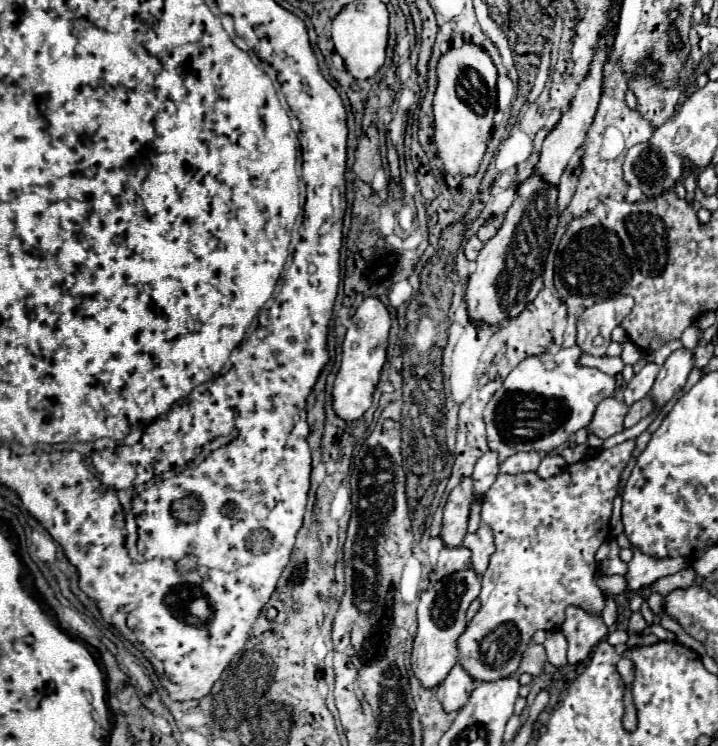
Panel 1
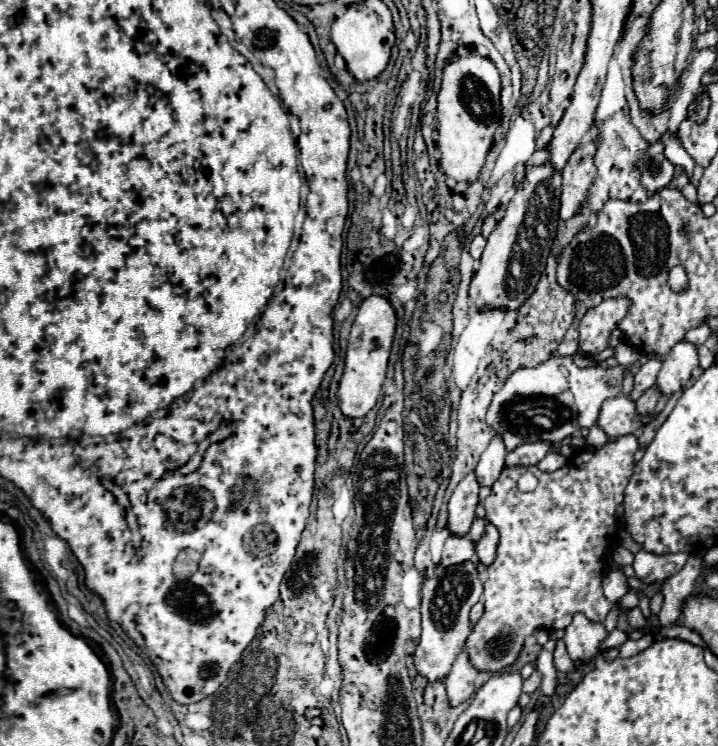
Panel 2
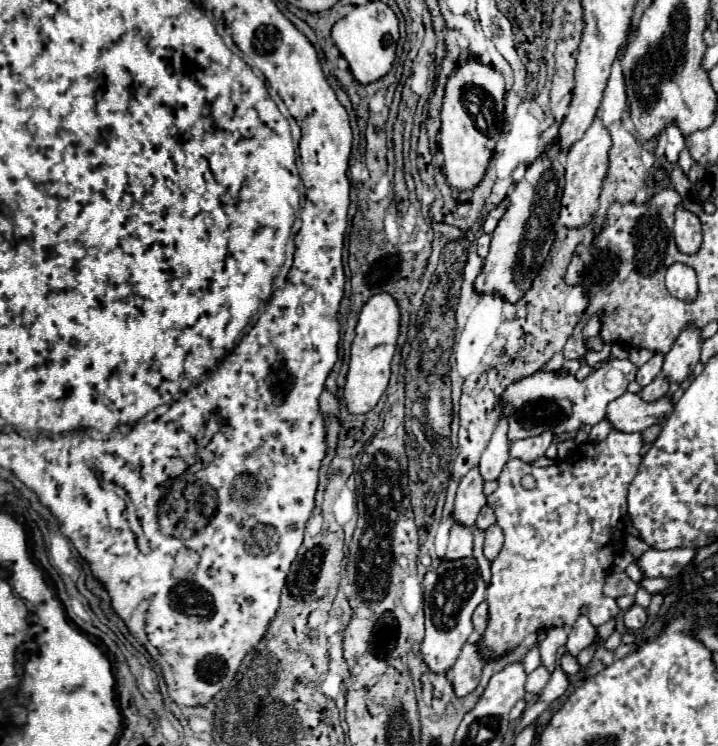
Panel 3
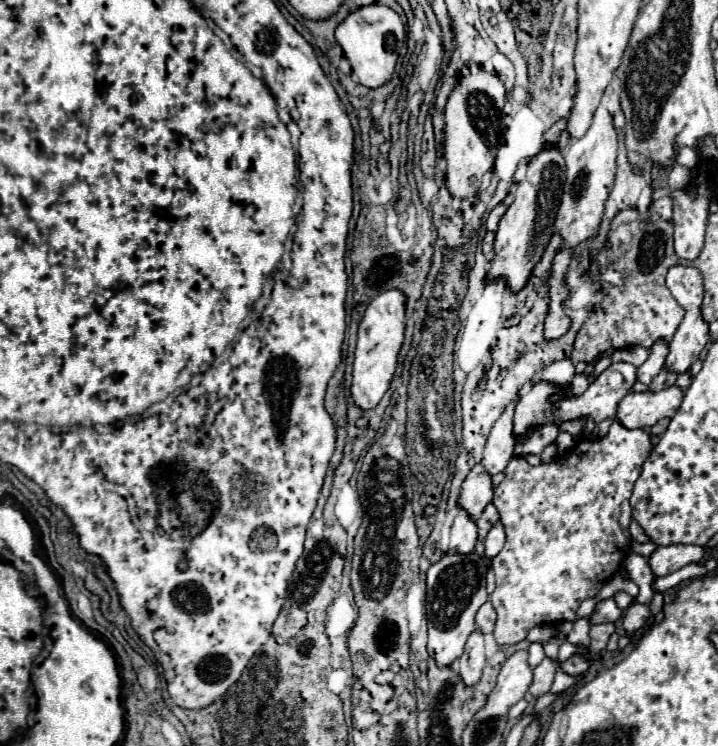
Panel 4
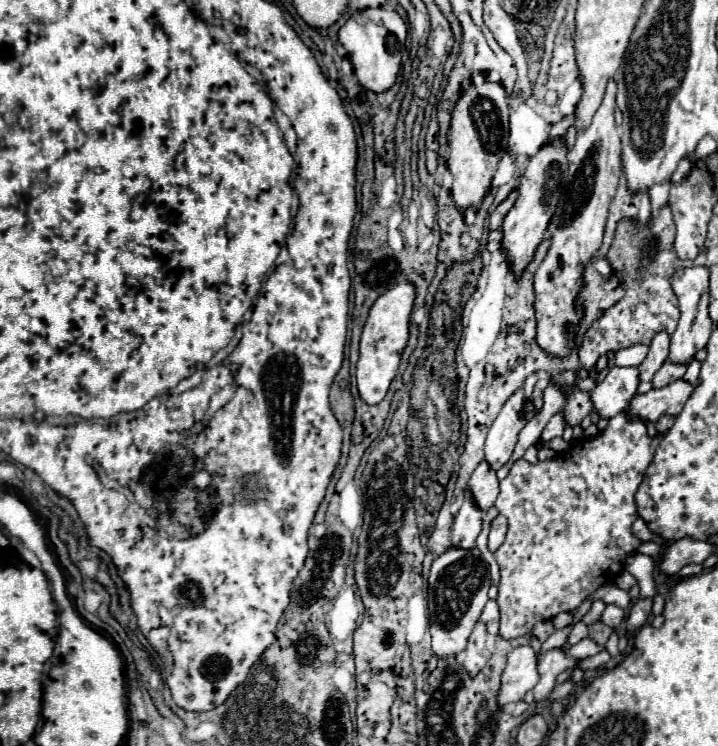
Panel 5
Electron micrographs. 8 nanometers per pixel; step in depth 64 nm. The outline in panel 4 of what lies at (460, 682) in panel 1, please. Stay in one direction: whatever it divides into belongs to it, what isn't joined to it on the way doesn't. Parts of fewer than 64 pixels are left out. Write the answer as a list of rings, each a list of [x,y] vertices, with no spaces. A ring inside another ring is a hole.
[[[472,632],[464,646],[464,654],[458,660],[458,674],[464,682],[464,686],[474,686],[480,676],[482,668],[486,664],[486,654],[484,654],[484,636],[482,632]]]

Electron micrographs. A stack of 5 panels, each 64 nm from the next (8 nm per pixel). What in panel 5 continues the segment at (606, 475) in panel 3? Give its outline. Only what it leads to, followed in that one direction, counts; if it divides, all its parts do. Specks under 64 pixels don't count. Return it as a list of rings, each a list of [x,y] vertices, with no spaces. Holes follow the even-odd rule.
[[[618,414],[610,418],[608,428],[600,436],[588,442],[582,440],[568,452],[556,454],[552,460],[528,464],[520,458],[512,464],[508,476],[500,482],[500,494],[494,504],[508,520],[506,540],[494,554],[500,566],[496,598],[500,608],[500,638],[520,638],[542,620],[552,620],[560,612],[574,612],[602,584],[612,582],[612,574],[620,574],[624,560],[640,546],[640,540],[630,528],[636,520],[634,494],[652,462],[656,444],[660,444],[660,436],[650,438],[640,418]],[[606,608],[606,610],[602,612],[602,616],[600,616],[600,622],[616,628],[624,618],[626,618],[626,614],[624,614],[622,608]]]

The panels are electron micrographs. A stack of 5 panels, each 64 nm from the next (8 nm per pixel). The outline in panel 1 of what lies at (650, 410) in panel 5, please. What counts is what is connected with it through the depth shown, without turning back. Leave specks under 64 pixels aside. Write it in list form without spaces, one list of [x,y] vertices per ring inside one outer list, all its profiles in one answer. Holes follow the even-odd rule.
[[[610,396],[606,400],[602,400],[598,406],[596,406],[596,412],[594,412],[594,418],[592,422],[588,424],[588,434],[594,434],[598,438],[610,438],[618,432],[622,432],[622,420],[624,420],[624,412],[628,412],[628,406],[618,400],[616,396]]]

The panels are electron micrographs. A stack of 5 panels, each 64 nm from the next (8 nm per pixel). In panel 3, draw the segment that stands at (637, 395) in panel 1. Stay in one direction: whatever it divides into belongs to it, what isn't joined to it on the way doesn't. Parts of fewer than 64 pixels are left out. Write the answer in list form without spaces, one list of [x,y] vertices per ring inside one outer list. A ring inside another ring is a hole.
[[[654,354],[644,366],[640,366],[640,370],[638,370],[638,374],[636,374],[636,382],[638,382],[642,388],[648,386],[648,384],[660,374],[662,362],[664,362],[664,356],[662,356],[662,354]]]

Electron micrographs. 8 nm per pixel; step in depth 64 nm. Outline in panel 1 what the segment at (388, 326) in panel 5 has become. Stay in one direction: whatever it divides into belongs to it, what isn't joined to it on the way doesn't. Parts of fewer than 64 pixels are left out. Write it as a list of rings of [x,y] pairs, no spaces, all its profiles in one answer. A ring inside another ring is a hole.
[[[372,296],[364,298],[364,302],[350,318],[350,326],[346,328],[346,336],[342,342],[342,362],[336,380],[332,384],[332,408],[338,418],[358,420],[370,408],[374,386],[386,362],[388,334],[390,334],[390,314],[386,306],[378,298]]]

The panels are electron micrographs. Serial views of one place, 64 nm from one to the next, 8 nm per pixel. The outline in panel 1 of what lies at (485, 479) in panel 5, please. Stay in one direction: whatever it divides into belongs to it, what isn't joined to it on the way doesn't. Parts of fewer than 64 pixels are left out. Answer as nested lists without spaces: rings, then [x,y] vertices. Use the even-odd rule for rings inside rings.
[[[462,480],[448,496],[444,504],[444,516],[442,516],[442,532],[440,538],[444,540],[444,546],[456,548],[462,544],[462,538],[466,534],[466,522],[468,522],[468,500],[472,500],[472,480]]]

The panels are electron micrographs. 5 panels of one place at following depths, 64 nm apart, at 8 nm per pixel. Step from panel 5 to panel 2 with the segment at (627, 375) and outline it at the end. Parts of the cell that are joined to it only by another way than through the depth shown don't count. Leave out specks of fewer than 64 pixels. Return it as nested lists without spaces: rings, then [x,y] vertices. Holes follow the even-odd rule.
[[[552,354],[548,360],[534,368],[518,368],[498,390],[486,412],[486,422],[494,436],[502,438],[508,452],[526,442],[548,442],[550,446],[568,438],[574,430],[592,428],[600,414],[600,404],[620,394],[620,382],[624,372],[633,373],[638,368],[616,366],[616,368],[578,368],[574,364],[576,354],[560,356]]]

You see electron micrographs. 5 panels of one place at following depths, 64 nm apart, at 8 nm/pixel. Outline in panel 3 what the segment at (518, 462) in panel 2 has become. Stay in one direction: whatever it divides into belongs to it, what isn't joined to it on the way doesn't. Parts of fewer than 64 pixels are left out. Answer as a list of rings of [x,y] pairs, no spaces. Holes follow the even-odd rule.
[[[544,432],[544,436],[532,436],[528,440],[518,440],[516,444],[510,446],[510,458],[518,458],[518,460],[530,464],[546,454],[552,440],[554,440],[554,436],[548,436],[548,432]]]

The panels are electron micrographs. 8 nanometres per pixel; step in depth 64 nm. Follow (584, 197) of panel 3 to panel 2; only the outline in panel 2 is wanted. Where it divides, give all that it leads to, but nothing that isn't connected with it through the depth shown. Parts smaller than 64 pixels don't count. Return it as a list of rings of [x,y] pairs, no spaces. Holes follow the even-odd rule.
[[[590,140],[570,156],[568,164],[562,170],[562,196],[560,196],[562,220],[568,220],[572,214],[576,214],[578,206],[584,202],[588,184],[592,184],[596,176],[596,166],[592,164],[594,152],[596,140]]]

